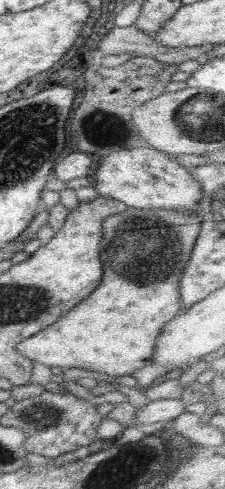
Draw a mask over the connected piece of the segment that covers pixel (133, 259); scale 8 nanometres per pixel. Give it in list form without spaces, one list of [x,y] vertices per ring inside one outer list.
[[[128,208],[126,212],[118,213],[116,216],[108,217],[103,222],[103,237],[100,241],[100,259],[102,259],[102,265],[104,265],[104,279],[100,281],[100,285],[90,293],[92,297],[84,299],[78,307],[72,309],[72,313],[63,315],[60,317],[60,321],[56,321],[54,325],[46,327],[43,331],[28,337],[25,341],[16,345],[16,351],[20,355],[24,355],[31,363],[44,363],[48,367],[61,367],[64,370],[74,369],[86,369],[88,371],[97,371],[98,373],[106,373],[112,375],[112,377],[120,377],[123,375],[129,375],[134,373],[136,369],[151,365],[152,355],[154,353],[154,347],[156,347],[156,341],[161,335],[161,330],[171,321],[172,317],[177,317],[178,311],[182,309],[182,303],[180,303],[180,278],[186,265],[190,260],[192,251],[194,250],[196,240],[201,231],[202,216],[198,212],[188,212],[185,209],[180,211],[173,211],[173,209],[134,209]]]

